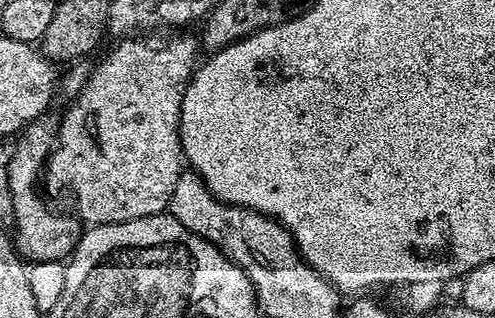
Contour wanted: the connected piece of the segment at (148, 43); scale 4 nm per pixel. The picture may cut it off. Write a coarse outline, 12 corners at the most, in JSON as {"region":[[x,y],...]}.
{"region":[[126,36],[89,71],[49,157],[169,207],[199,39]]}

